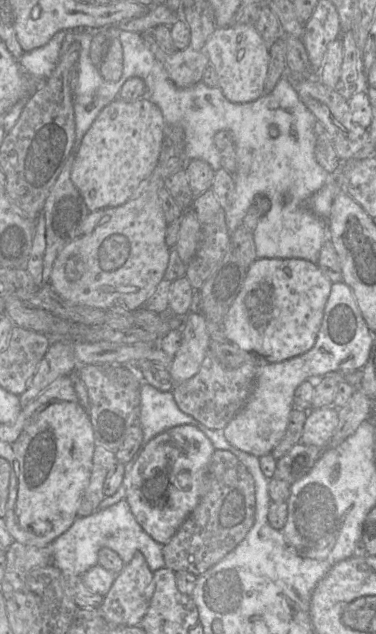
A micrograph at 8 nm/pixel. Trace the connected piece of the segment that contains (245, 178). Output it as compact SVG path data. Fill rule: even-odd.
M112 26L97 29L81 29L75 31L75 41L81 45L77 67L79 70L78 84L73 91L73 109L75 119L75 141L73 147L79 147L86 132L109 103L118 98L123 84L131 77L140 77L146 84L146 96L161 110L167 126L179 125L186 135L186 144L182 157L186 160L201 159L206 161L216 172L221 167L219 149L214 143L217 132L230 131L236 148L237 170L234 174L235 190L231 207L225 211L226 224L232 235L243 224L253 199L258 194L264 194L271 201L271 208L258 222L253 232L257 258L300 258L317 263L323 243L329 239L327 221L318 217L306 207L308 198L320 190L331 178L325 169L317 162L314 154L316 134L313 126L317 119L301 101L286 77L282 77L272 92L264 94L259 99L249 103L232 103L225 98L219 87L209 87L202 81L188 88L178 88L170 80L163 65L151 52L142 34L120 31ZM97 33L111 33L118 37L123 51L123 72L117 82L106 81L94 66L90 58L90 45ZM270 126L276 126L278 136L272 138L269 134Z

